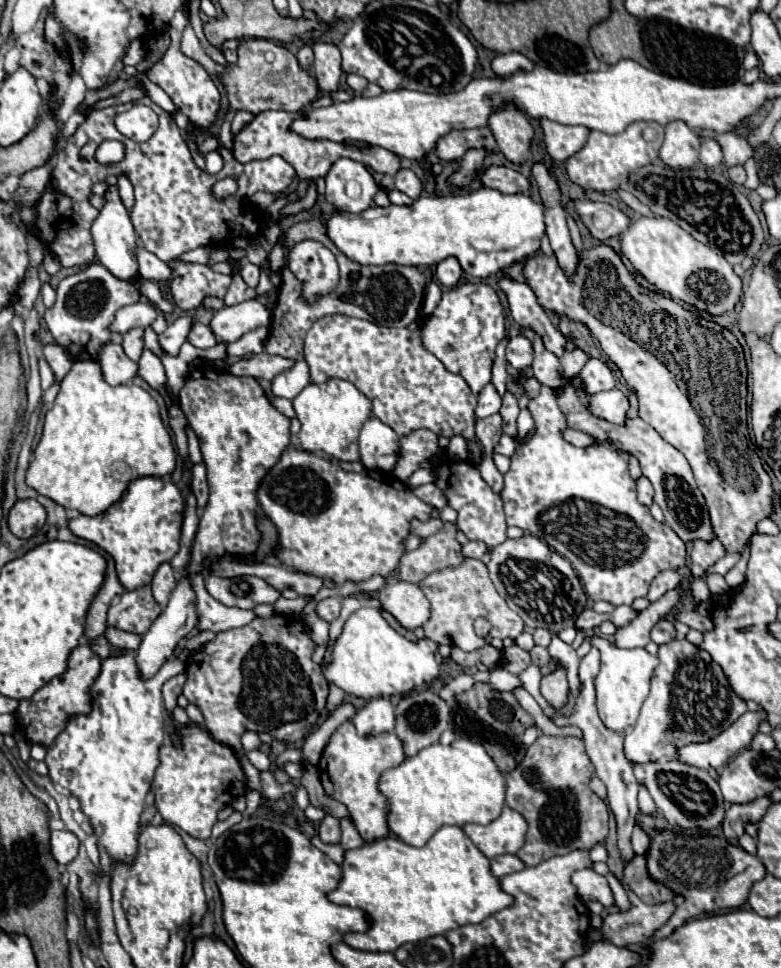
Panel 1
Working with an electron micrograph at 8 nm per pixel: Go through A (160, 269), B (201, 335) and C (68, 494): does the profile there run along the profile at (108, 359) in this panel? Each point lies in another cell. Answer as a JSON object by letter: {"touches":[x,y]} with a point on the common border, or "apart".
{"A":"apart","B":"apart","C":{"touches":[105,380]}}

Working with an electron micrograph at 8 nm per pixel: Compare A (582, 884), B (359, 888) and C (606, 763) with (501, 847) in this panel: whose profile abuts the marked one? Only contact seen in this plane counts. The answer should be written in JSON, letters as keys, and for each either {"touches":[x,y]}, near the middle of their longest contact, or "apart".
{"A":"apart","B":{"touches":[473,843]},"C":"apart"}

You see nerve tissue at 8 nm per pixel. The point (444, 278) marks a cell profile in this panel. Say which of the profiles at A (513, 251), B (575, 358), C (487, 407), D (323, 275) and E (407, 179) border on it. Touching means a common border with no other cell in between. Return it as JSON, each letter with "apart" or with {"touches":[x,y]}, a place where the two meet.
{"A":{"touches":[457,261]},"B":"apart","C":"apart","D":"apart","E":"apart"}

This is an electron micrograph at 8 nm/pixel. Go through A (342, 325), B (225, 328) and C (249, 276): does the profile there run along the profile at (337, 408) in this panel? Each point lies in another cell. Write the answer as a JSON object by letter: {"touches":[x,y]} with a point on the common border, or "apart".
{"A":{"touches":[353,385]},"B":"apart","C":"apart"}

